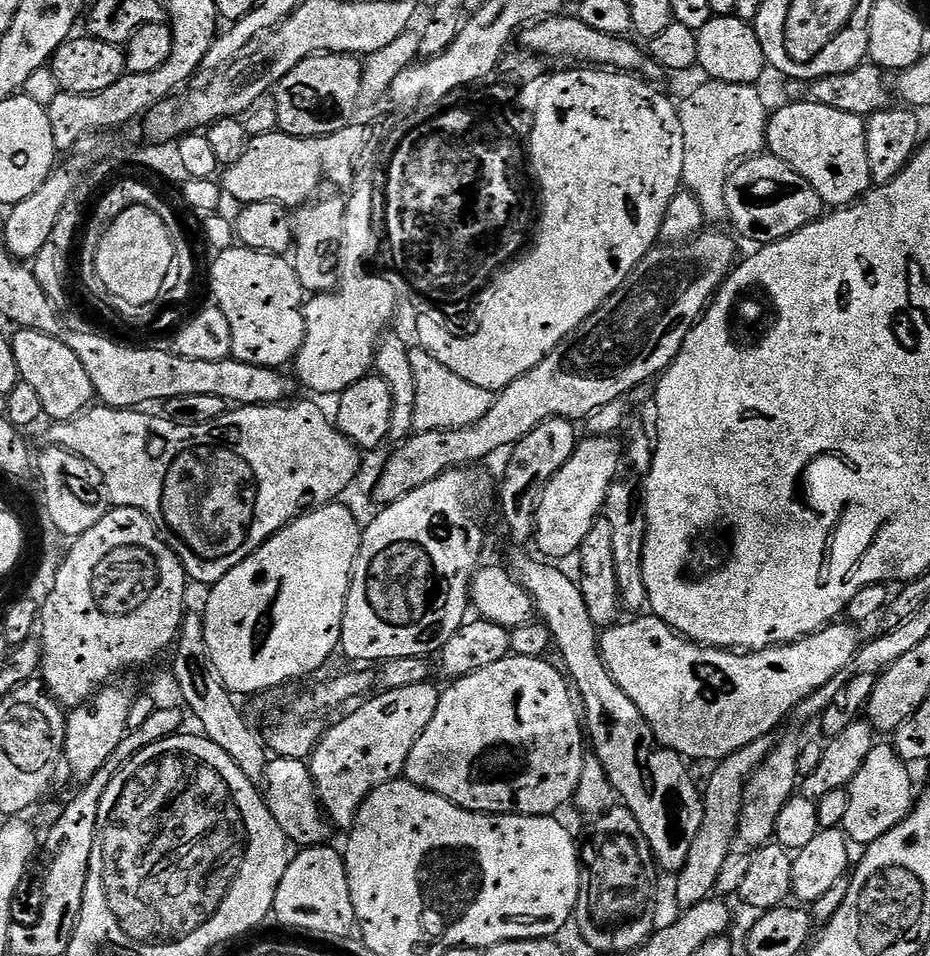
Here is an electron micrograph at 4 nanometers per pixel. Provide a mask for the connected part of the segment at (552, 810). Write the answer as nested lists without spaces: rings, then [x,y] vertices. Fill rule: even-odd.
[[[510,654],[504,660],[494,662],[494,666],[486,666],[468,676],[453,679],[449,683],[452,685],[441,691],[438,710],[434,710],[434,718],[430,718],[430,726],[426,726],[426,730],[422,730],[418,742],[414,742],[414,750],[410,750],[410,758],[406,758],[404,776],[407,780],[412,784],[417,784],[419,788],[430,790],[471,812],[515,814],[518,816],[550,816],[559,813],[559,808],[567,800],[569,803],[575,797],[576,787],[582,776],[586,755],[586,732],[582,727],[582,716],[578,711],[573,689],[566,679],[565,673],[559,667],[556,669],[554,665],[547,664],[548,662],[547,659],[541,657],[522,657]]]

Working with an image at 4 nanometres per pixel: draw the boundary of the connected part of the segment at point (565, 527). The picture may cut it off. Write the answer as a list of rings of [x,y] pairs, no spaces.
[[[589,435],[587,439],[581,439],[577,443],[572,457],[554,474],[540,496],[534,544],[540,547],[541,557],[575,557],[579,553],[586,534],[590,534],[590,526],[594,526],[594,522],[601,519],[606,494],[616,481],[622,455],[621,441],[605,438],[603,435]]]

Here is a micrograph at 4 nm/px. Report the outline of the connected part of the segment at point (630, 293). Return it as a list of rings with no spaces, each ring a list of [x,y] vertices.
[[[705,230],[699,236],[688,241],[687,244],[679,246],[657,246],[648,252],[643,258],[642,262],[638,262],[635,270],[628,275],[628,280],[622,287],[620,287],[609,300],[603,304],[600,309],[594,314],[590,314],[586,318],[586,322],[582,322],[572,332],[568,339],[555,348],[550,355],[542,358],[542,362],[538,362],[538,366],[534,366],[534,370],[530,370],[526,374],[522,374],[522,378],[518,378],[514,382],[510,382],[510,386],[506,386],[495,397],[490,410],[479,420],[465,428],[439,428],[438,430],[430,430],[429,432],[416,432],[412,437],[405,442],[401,448],[396,448],[392,452],[392,457],[384,464],[384,473],[380,476],[380,481],[376,484],[376,496],[381,501],[381,505],[387,506],[395,502],[398,498],[402,498],[406,494],[410,494],[410,490],[418,490],[418,486],[426,486],[426,482],[430,482],[434,478],[438,478],[443,472],[448,471],[450,468],[463,468],[465,466],[476,466],[484,460],[487,456],[492,456],[495,452],[500,452],[511,449],[513,445],[519,443],[520,440],[526,438],[531,431],[542,423],[560,417],[563,420],[571,422],[583,421],[585,418],[590,417],[593,412],[596,412],[600,407],[607,403],[614,402],[620,397],[627,397],[640,384],[647,384],[655,381],[657,377],[663,374],[667,368],[672,365],[674,358],[678,354],[678,350],[682,350],[682,342],[686,342],[686,334],[690,334],[690,330],[695,324],[700,321],[700,317],[704,315],[705,308],[712,303],[715,295],[720,290],[720,285],[724,283],[724,277],[732,271],[734,265],[737,263],[738,255],[736,256],[736,240],[735,235],[727,236],[724,232],[711,232]]]

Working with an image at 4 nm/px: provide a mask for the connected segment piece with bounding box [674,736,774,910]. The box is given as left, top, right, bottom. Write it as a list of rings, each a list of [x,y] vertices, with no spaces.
[[[763,736],[750,746],[742,746],[734,754],[715,765],[708,785],[703,785],[704,817],[702,830],[698,830],[698,838],[694,838],[694,846],[690,846],[690,858],[683,870],[675,873],[676,900],[681,909],[687,910],[698,906],[702,901],[709,899],[728,864],[728,855],[732,852],[732,843],[737,843],[740,830],[740,810],[744,802],[744,786],[746,778],[755,772],[756,767],[771,754],[774,747],[772,736]]]

